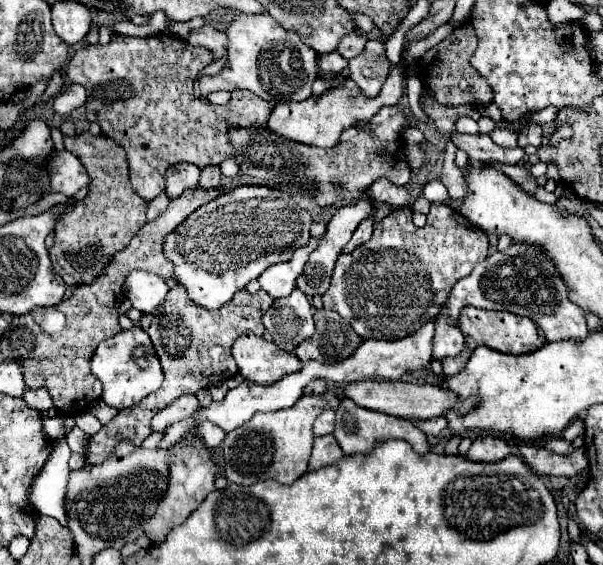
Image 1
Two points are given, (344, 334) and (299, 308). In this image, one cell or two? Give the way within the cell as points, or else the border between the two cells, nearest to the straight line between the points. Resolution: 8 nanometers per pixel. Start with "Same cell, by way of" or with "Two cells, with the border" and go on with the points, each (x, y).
Two cells, with the border (294, 354), (303, 340), (312, 338), (312, 335), (315, 334), (313, 310)

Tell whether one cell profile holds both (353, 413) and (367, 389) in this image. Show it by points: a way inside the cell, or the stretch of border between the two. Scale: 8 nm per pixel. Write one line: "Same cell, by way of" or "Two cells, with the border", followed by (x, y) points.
Two cells, with the border (341, 396), (351, 399), (359, 404), (359, 406), (363, 406), (363, 408), (383, 414), (390, 414), (397, 418), (404, 418), (415, 423)

